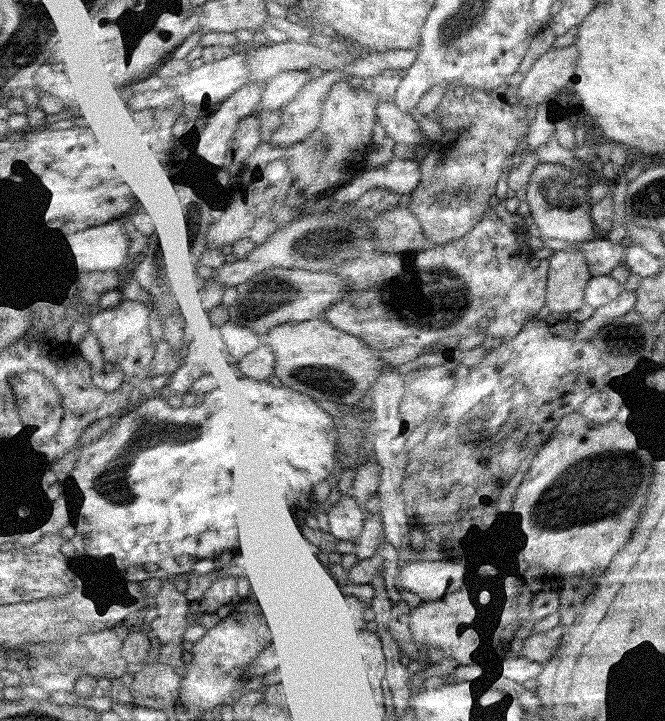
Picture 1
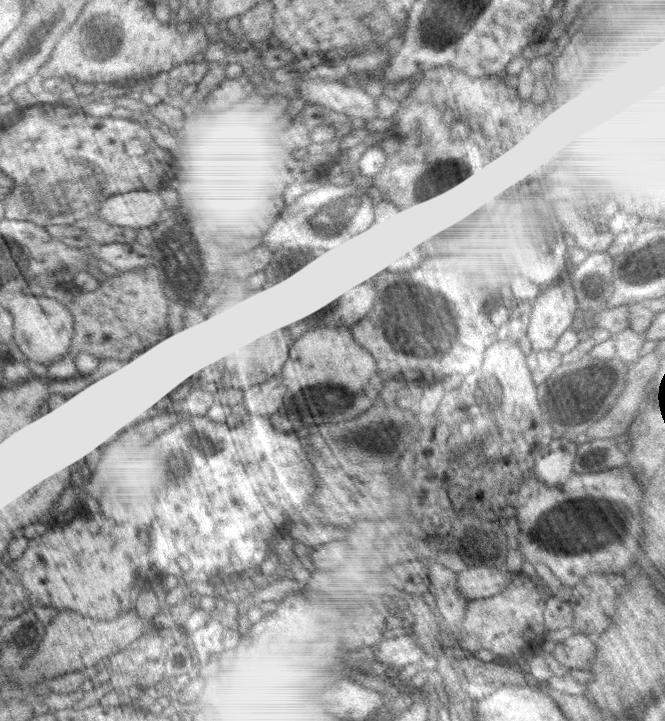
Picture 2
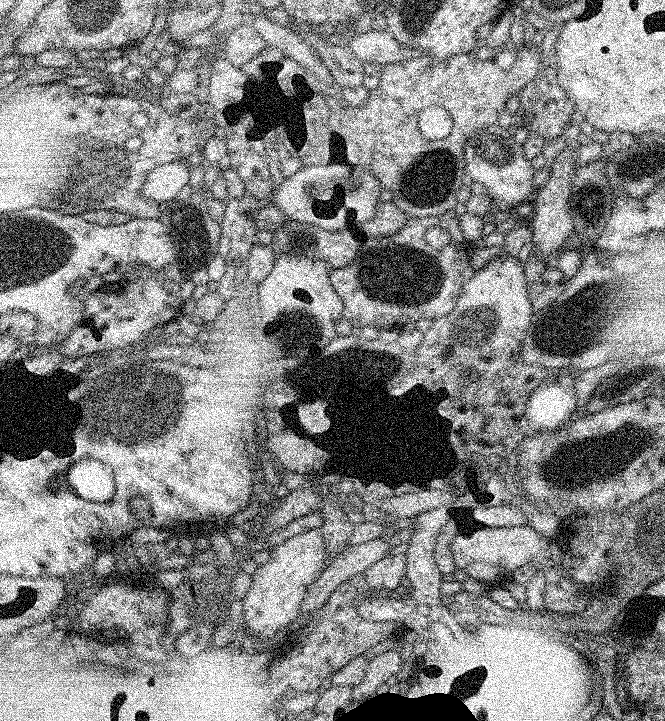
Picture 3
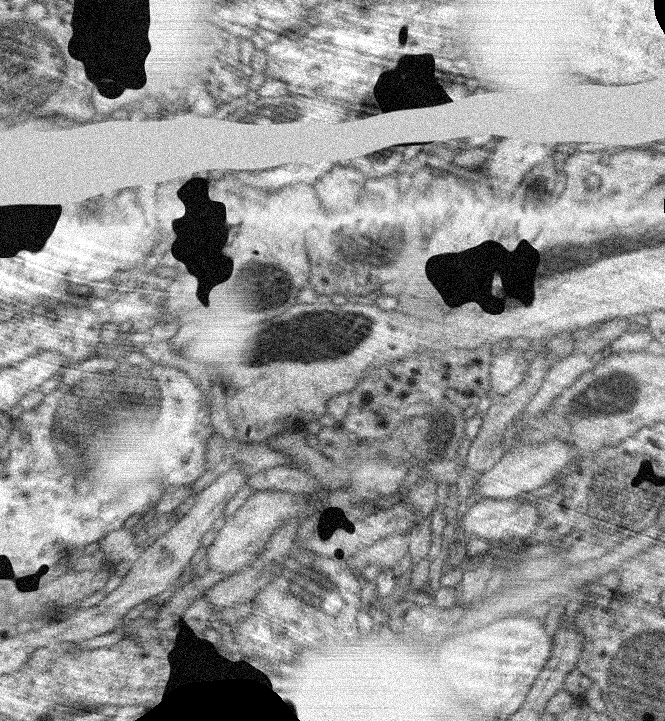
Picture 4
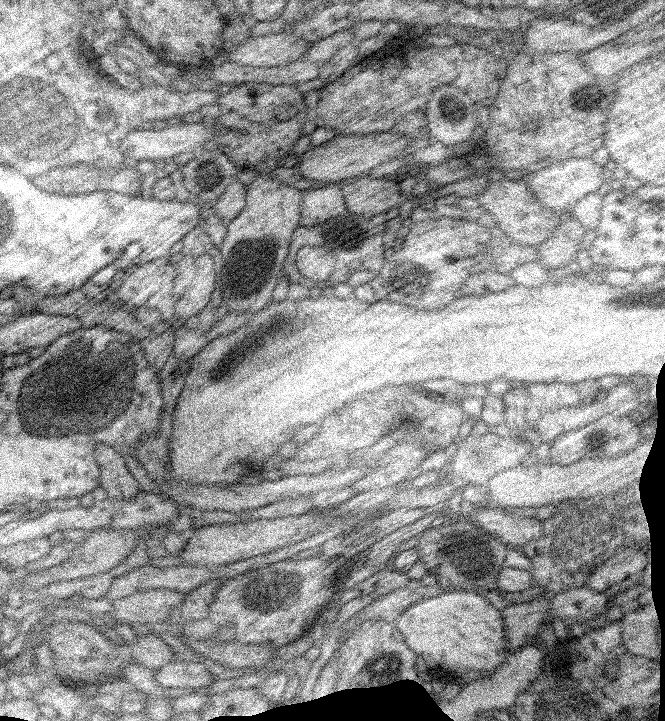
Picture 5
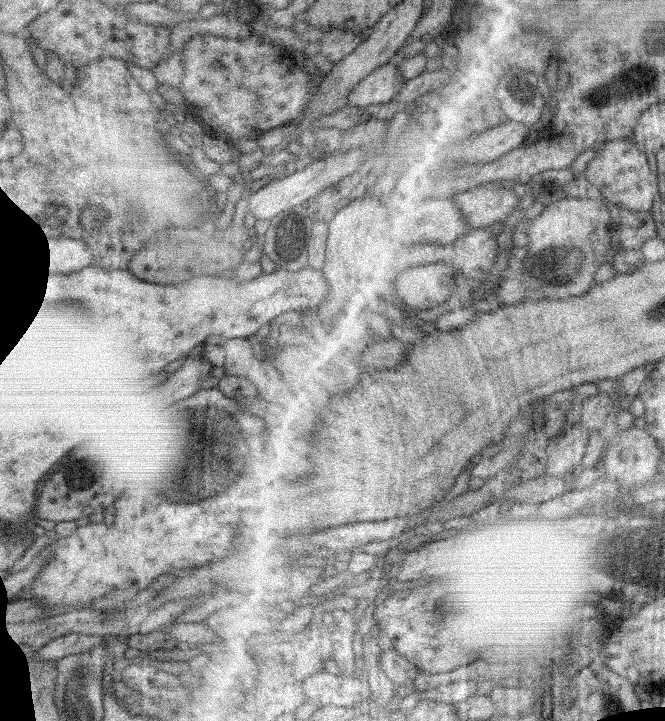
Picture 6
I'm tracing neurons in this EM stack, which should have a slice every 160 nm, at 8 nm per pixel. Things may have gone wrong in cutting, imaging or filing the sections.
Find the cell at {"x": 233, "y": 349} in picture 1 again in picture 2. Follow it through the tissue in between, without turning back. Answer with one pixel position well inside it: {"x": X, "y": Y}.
{"x": 272, "y": 345}

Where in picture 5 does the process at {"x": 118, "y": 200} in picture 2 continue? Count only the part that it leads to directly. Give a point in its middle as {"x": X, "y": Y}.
{"x": 157, "y": 146}

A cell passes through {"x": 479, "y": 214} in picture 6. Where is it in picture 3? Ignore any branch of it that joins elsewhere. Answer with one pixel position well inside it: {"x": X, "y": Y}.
{"x": 389, "y": 218}

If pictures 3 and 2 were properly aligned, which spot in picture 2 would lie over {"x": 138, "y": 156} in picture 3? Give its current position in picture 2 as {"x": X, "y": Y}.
{"x": 125, "y": 179}

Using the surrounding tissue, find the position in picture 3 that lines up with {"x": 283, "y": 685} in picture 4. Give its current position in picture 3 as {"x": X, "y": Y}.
{"x": 329, "y": 696}

